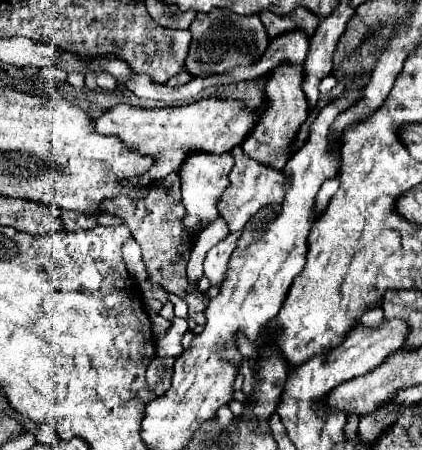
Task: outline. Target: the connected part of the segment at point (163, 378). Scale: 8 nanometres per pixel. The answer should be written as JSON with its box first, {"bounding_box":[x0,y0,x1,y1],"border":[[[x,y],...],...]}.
{"bounding_box":[146,358,174,396],"border":[[[154,358],[146,370],[146,382],[150,390],[160,396],[170,386],[170,376],[174,372],[174,358]]]}

